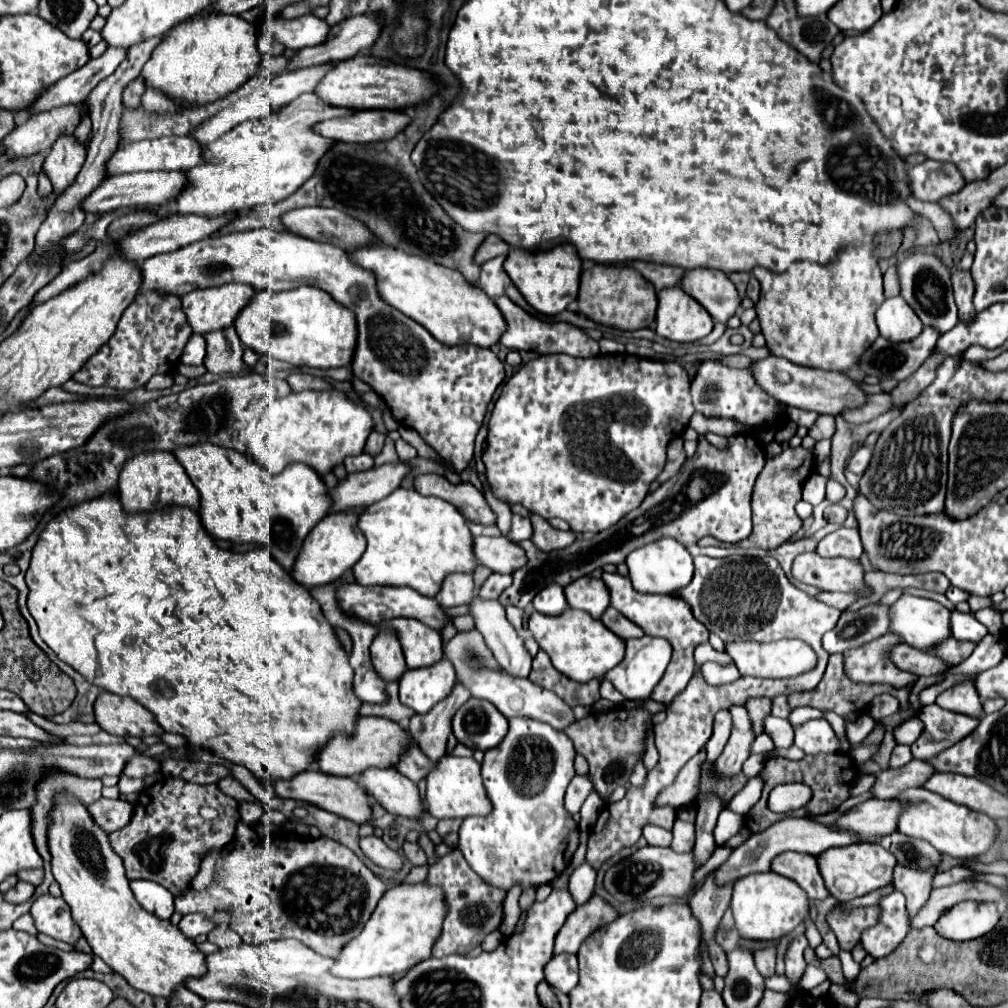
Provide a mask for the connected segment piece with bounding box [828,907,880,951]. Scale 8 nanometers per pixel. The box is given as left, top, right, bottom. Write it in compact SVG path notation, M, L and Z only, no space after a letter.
M834 907L828 915L828 923L834 935L838 937L840 949L852 951L860 941L860 933L866 927L878 923L878 915L880 915L880 909L854 909L852 913L844 915L840 907Z

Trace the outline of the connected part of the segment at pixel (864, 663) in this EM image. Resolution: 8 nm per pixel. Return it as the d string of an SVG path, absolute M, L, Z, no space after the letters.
M886 633L868 645L848 649L844 653L844 667L848 677L858 683L888 683L894 687L904 687L916 681L916 675L898 669L888 659L888 651L896 643L900 643L900 639L892 633Z

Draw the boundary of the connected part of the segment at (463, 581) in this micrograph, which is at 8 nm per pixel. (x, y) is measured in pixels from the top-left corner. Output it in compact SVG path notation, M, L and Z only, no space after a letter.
M452 573L442 581L440 593L436 593L436 601L442 607L456 607L456 605L464 605L466 601L472 599L472 591L474 583L472 583L472 575L468 573Z

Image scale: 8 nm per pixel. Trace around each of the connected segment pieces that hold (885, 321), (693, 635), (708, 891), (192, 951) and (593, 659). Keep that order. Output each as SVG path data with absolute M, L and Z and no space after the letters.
M898 295L886 299L876 311L876 325L880 335L892 343L910 341L922 331L922 323L912 311L912 307Z
M602 573L602 581L606 583L606 587L610 591L610 605L616 611L620 611L624 617L628 617L638 627L642 627L646 635L664 637L664 639L670 641L670 645L674 649L672 661L670 661L664 677L660 679L660 685L656 685L656 689L652 691L652 697L650 697L654 701L670 703L686 687L686 683L690 681L690 677L694 673L694 657L692 657L692 653L694 653L694 649L696 649L698 643L708 641L708 629L704 629L704 625L694 619L690 605L684 603L678 597L638 593L638 591L634 591L630 579L622 577L618 573Z
M708 875L704 885L692 895L692 899L688 903L694 917L700 923L702 941L708 949L708 955L710 955L712 965L716 969L716 975L722 975L722 977L728 971L728 963L726 963L724 949L716 943L716 929L720 925L724 911L730 905L730 895L732 895L732 883L724 885L724 887L716 887L712 883L712 875Z
M70 793L54 797L54 807L48 813L48 851L52 855L54 879L94 955L120 973L132 987L168 997L186 977L206 973L204 953L176 925L140 909L140 903L130 893L124 861L114 853L108 833L92 821L88 807Z
M566 609L558 617L542 615L536 611L528 621L528 629L536 637L540 649L550 655L552 665L566 677L572 677L580 683L590 679L602 679L602 675L616 667L616 663L626 653L626 643L620 641L620 637L616 637L610 629L604 629L602 621L592 619L588 617L588 613L576 609Z

